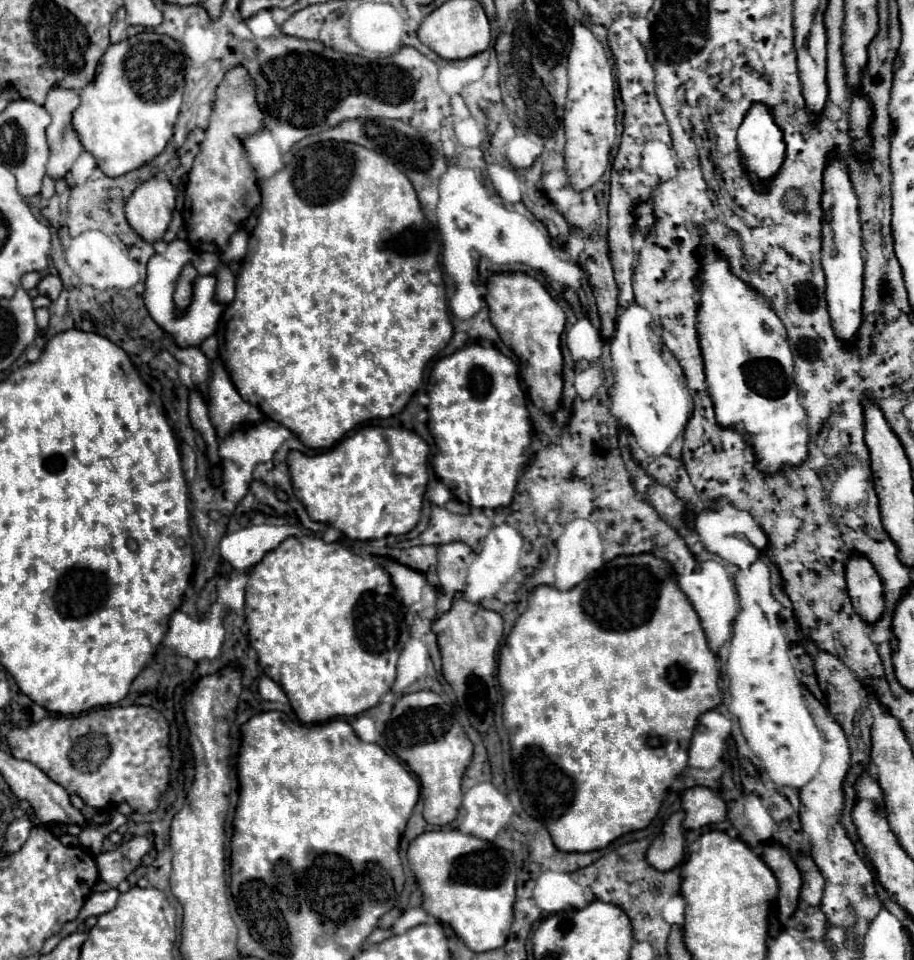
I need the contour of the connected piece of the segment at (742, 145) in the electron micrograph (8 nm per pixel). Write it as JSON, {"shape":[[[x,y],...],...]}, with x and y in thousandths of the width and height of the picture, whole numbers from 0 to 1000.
{"shape":[[[826,108],[819,119],[815,121],[809,138],[806,138],[806,148],[809,148],[809,156],[813,160],[813,171],[819,177],[822,188],[826,190],[828,196],[835,196],[837,190],[841,185],[846,185],[859,165],[859,148],[857,148],[857,140],[852,135],[852,131],[848,129],[844,117],[839,110],[835,108]]]}

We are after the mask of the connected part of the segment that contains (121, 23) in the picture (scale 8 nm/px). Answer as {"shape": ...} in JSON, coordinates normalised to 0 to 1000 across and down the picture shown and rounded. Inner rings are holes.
{"shape":[[[130,8],[121,23],[121,44],[132,44],[139,40],[139,23],[137,23],[137,8]]]}

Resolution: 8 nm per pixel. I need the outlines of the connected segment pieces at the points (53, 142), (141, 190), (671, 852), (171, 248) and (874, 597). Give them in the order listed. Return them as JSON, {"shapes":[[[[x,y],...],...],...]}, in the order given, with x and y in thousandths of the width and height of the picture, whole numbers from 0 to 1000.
{"shapes":[[[[58,90],[51,98],[49,113],[56,119],[56,131],[51,133],[51,146],[56,154],[56,163],[51,169],[51,181],[58,188],[69,185],[84,163],[91,158],[86,142],[78,131],[78,119],[86,110],[86,96]]],[[[167,183],[156,190],[137,210],[143,238],[161,252],[178,250],[191,219],[191,194],[183,185]]],[[[747,844],[734,848],[734,852],[725,860],[725,867],[708,883],[706,894],[721,908],[736,906],[747,896],[747,888],[749,888],[749,881],[747,881],[749,873],[745,867],[747,852],[749,852]]],[[[191,248],[187,252],[183,252],[183,260],[178,265],[167,265],[161,273],[161,292],[159,292],[159,304],[156,304],[156,313],[159,313],[159,319],[165,327],[165,331],[189,352],[189,356],[196,363],[220,360],[222,354],[233,350],[237,335],[242,331],[242,325],[246,321],[242,315],[235,313],[235,288],[216,288],[211,292],[211,310],[209,310],[207,319],[198,327],[191,325],[191,315],[189,315],[191,298],[196,294],[200,277],[211,267],[209,260],[205,260],[205,258],[207,256],[202,254],[202,250]]],[[[933,577],[925,588],[925,602],[929,623],[938,640],[949,648],[962,646],[968,638],[968,625],[964,604],[955,588],[946,583],[946,579]]]]}

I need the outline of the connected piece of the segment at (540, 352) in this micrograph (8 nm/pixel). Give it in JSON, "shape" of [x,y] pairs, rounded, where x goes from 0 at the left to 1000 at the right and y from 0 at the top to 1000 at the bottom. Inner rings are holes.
{"shape":[[[546,283],[533,292],[531,315],[535,319],[535,335],[546,344],[548,354],[568,371],[570,390],[579,404],[583,421],[605,431],[614,421],[614,346],[618,342],[618,327],[614,319],[603,310],[598,300],[579,285],[572,283]]]}

